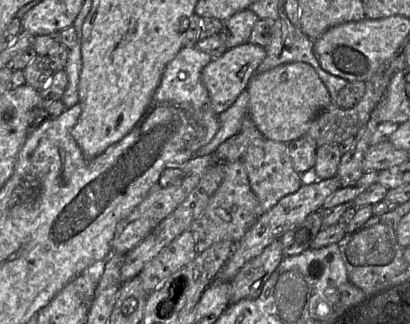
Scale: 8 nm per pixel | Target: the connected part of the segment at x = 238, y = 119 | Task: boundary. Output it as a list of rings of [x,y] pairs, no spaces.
[[[246,88],[241,92],[235,102],[218,115],[219,128],[212,140],[201,147],[195,156],[213,154],[217,147],[236,135],[243,127],[243,121],[248,116],[249,94]]]

